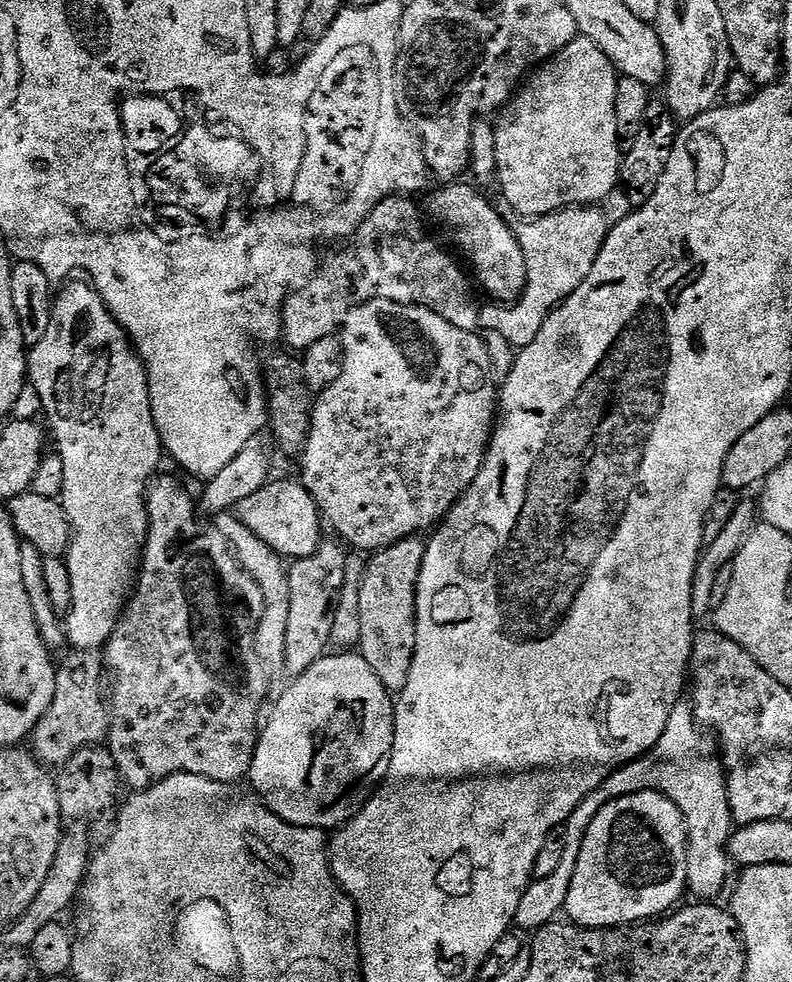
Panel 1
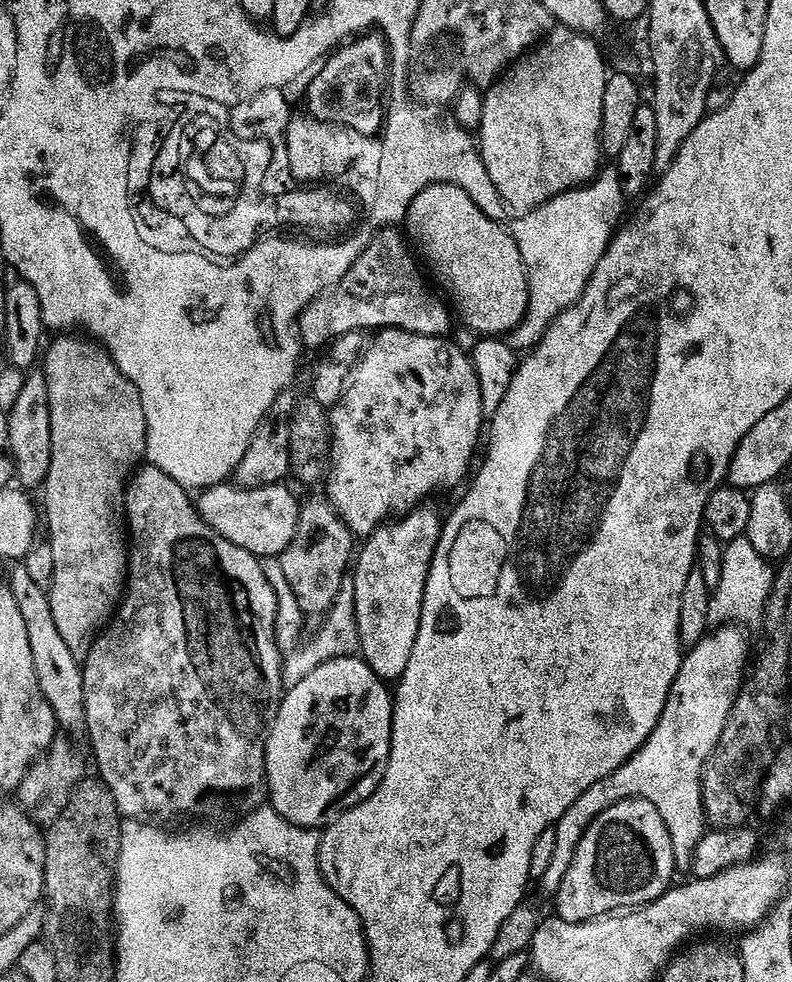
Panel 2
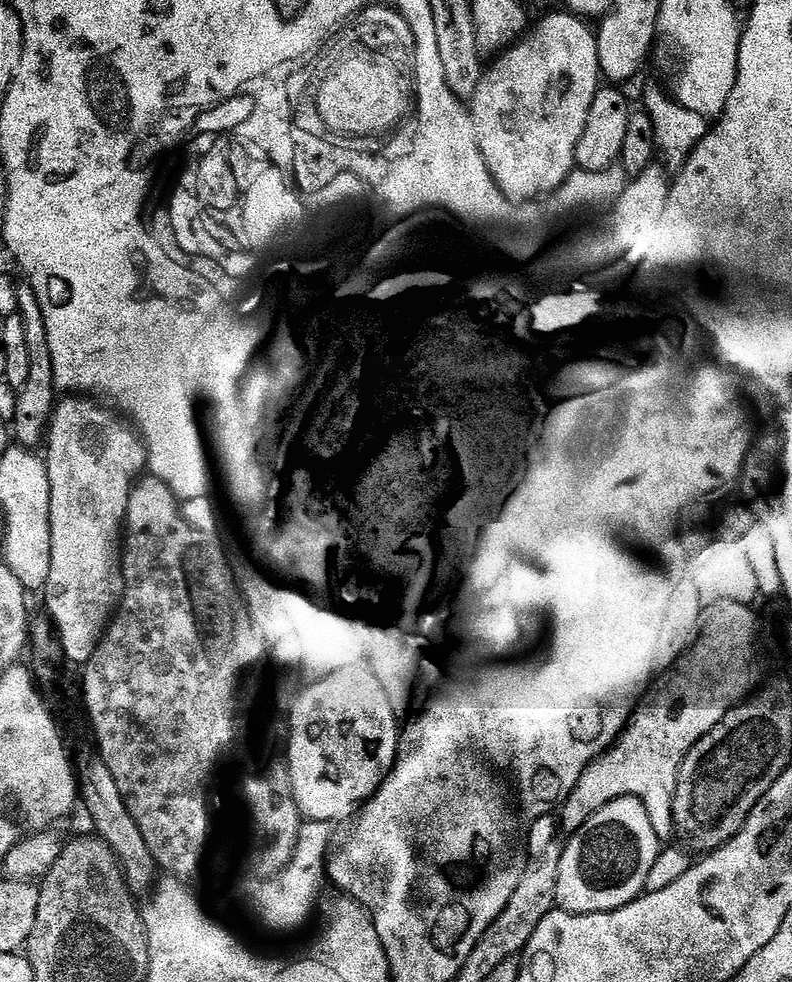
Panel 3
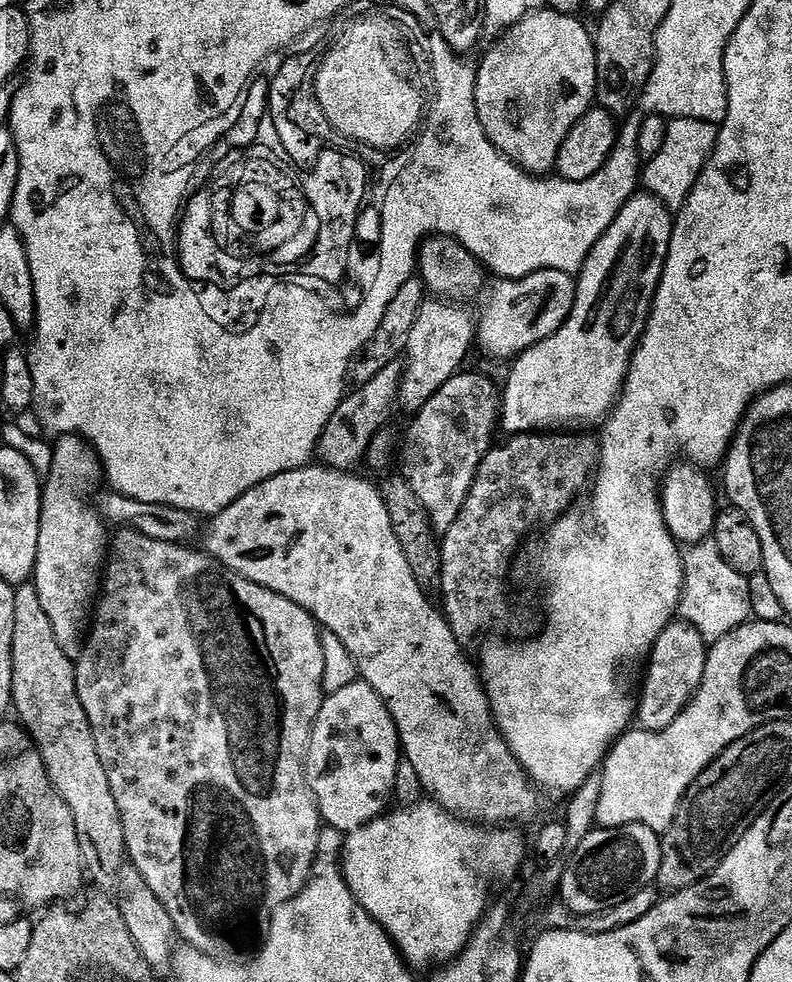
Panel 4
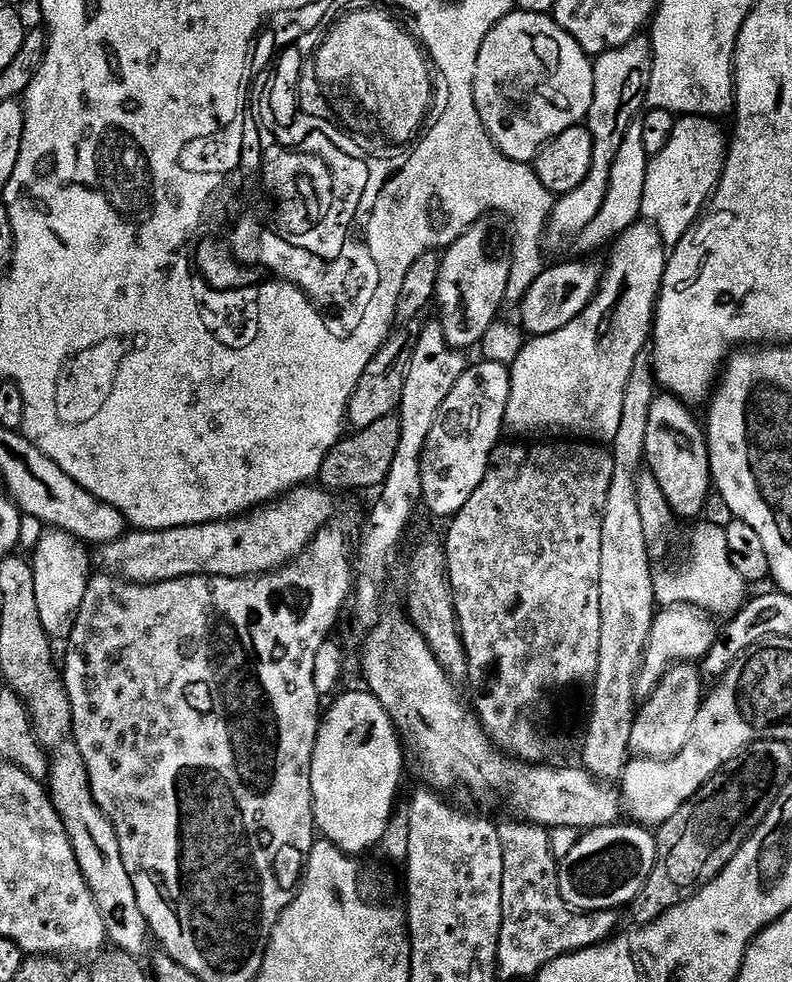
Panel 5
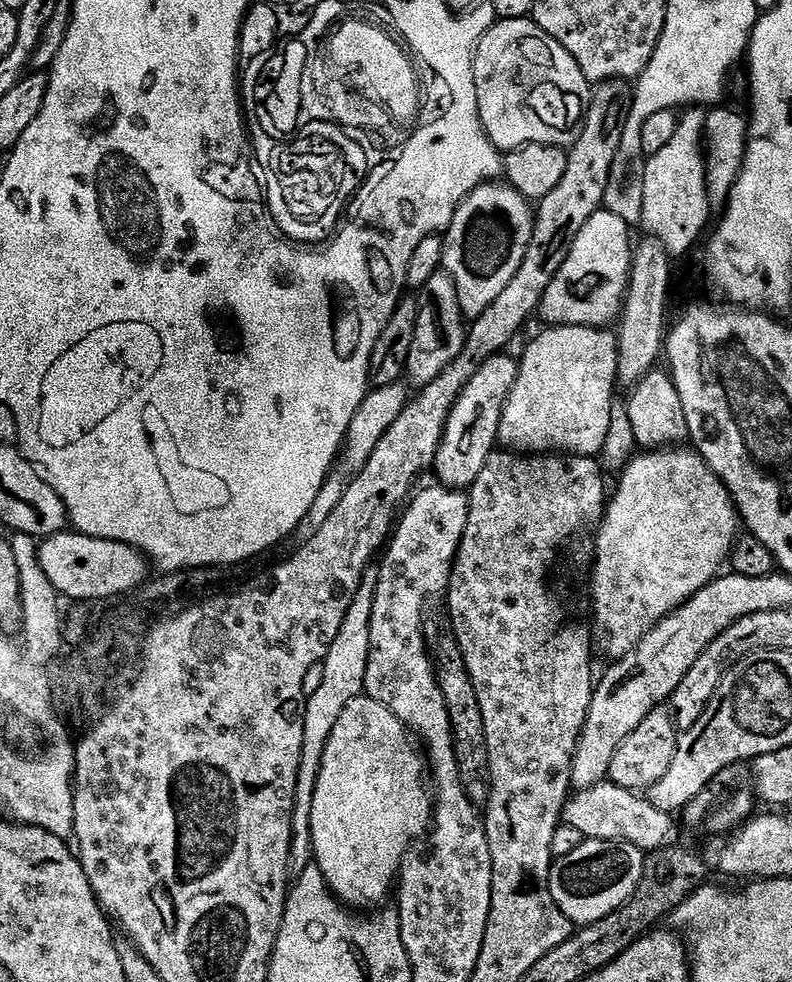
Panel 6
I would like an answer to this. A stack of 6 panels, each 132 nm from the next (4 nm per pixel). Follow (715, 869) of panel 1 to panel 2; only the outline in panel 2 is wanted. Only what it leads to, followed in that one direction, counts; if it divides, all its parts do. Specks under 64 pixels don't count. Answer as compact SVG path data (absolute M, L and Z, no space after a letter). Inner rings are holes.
M722 626L693 645L687 654L681 659L678 678L671 687L670 698L667 699L662 718L658 726L652 732L647 742L614 774L599 780L567 811L554 829L553 840L555 851L548 866L547 872L541 875L540 880L552 880L552 884L564 881L569 872L569 866L573 864L576 851L580 846L581 839L588 832L597 817L601 816L606 809L620 804L624 800L646 800L650 802L662 814L667 829L670 830L671 844L674 846L674 856L677 869L683 873L689 873L697 847L707 827L707 819L704 814L703 779L704 767L710 757L715 754L725 736L722 729L726 712L730 708L732 696L736 692L742 664L750 657L748 642L745 636L736 626Z

